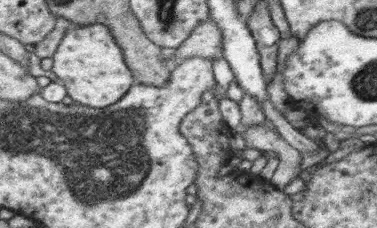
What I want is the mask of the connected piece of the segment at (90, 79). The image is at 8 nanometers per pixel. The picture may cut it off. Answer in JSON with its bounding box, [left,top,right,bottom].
[51,23,134,109]

